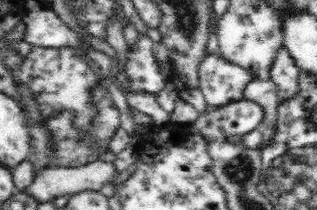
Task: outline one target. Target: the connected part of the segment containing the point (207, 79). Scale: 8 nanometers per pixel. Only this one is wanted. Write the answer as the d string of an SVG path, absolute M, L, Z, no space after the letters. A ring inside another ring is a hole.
M205 53L196 65L196 75L198 75L198 88L205 96L206 103L215 105L229 100L238 100L242 97L242 89L252 79L259 77L255 68L235 64L229 59L223 58L219 53Z

